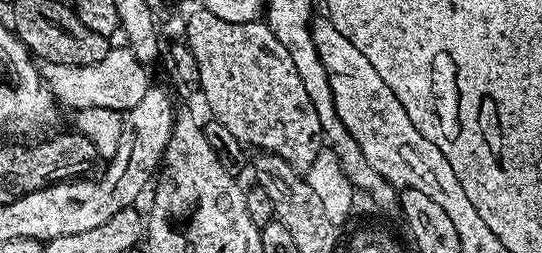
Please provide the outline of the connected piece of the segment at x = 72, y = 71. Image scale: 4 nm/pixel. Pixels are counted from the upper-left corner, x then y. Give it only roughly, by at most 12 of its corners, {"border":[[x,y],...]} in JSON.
{"border":[[127,47],[91,66],[44,62],[54,100],[74,111],[134,108],[151,85]]}

